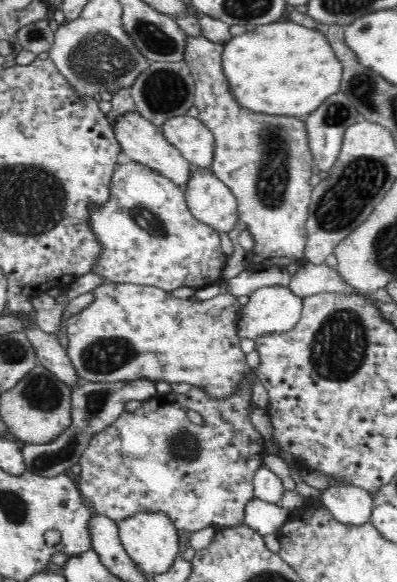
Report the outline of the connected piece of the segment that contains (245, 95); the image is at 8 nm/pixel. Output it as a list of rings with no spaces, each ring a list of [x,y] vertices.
[[[287,20],[247,30],[241,36],[232,36],[225,44],[225,52],[222,50],[222,74],[225,75],[227,88],[230,88],[230,95],[245,110],[268,115],[308,117],[323,102],[340,92],[343,68],[325,34]]]

